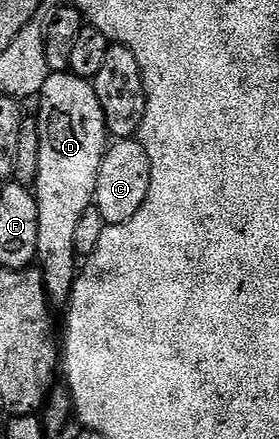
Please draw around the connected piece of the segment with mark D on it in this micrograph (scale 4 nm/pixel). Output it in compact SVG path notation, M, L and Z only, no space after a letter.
M54 72L42 82L42 92L37 95L38 131L40 132L40 172L36 183L38 207L40 208L40 240L38 241L37 265L42 271L42 279L46 285L46 294L51 303L65 303L69 299L76 277L76 224L80 216L94 200L96 176L100 172L102 157L106 154L108 131L106 117L100 108L100 100L96 96L93 85L87 79L77 78L69 72Z

